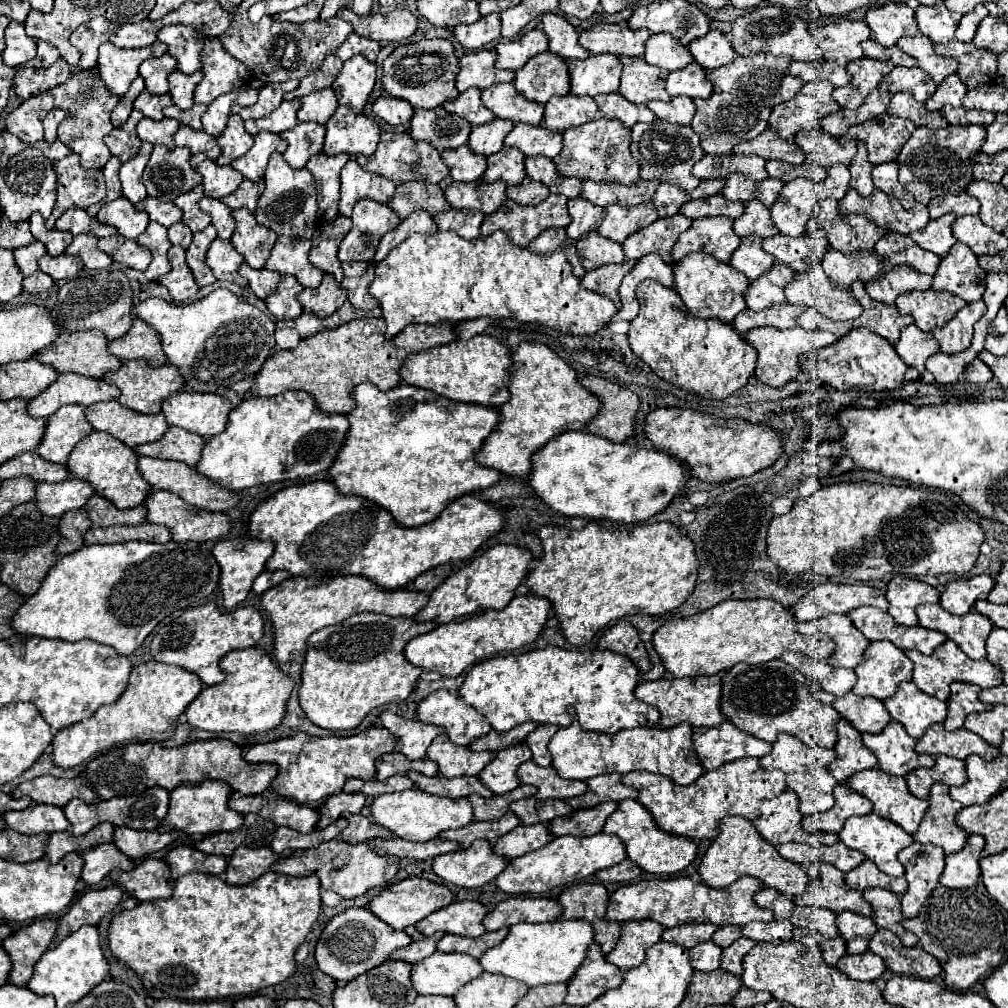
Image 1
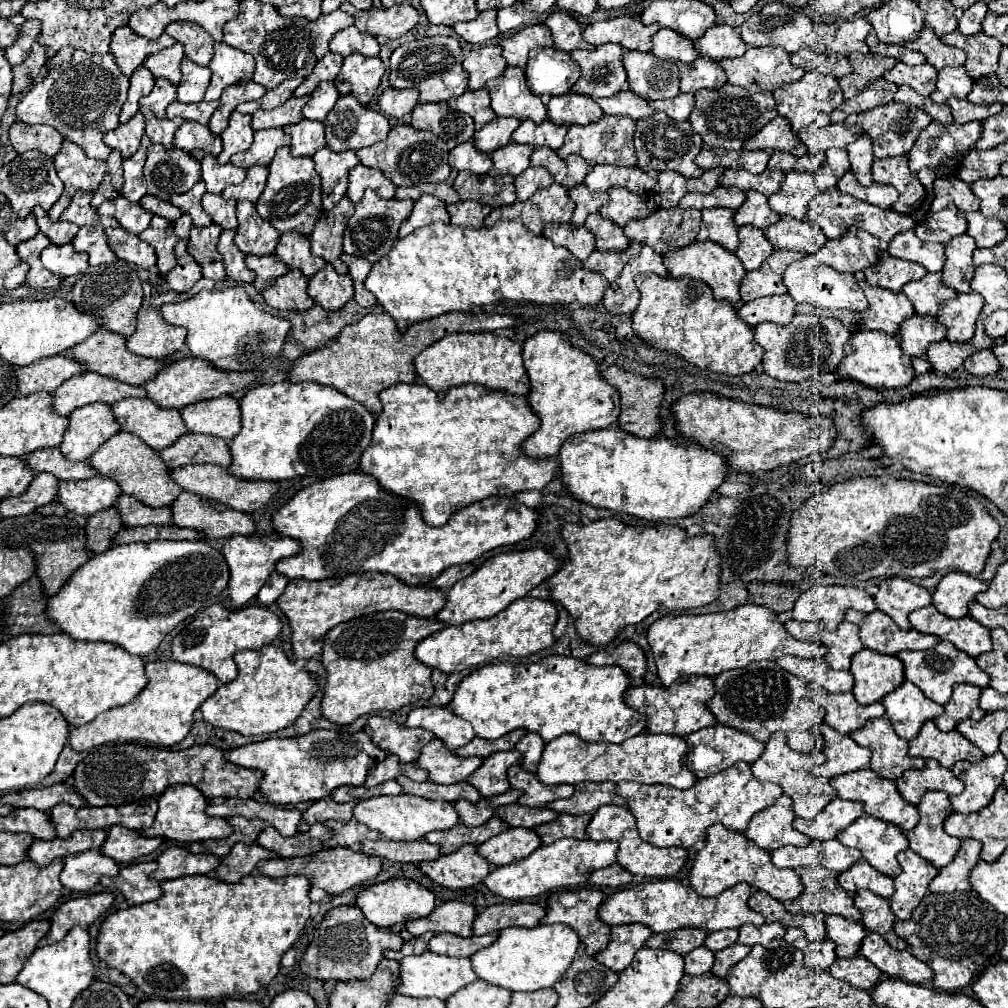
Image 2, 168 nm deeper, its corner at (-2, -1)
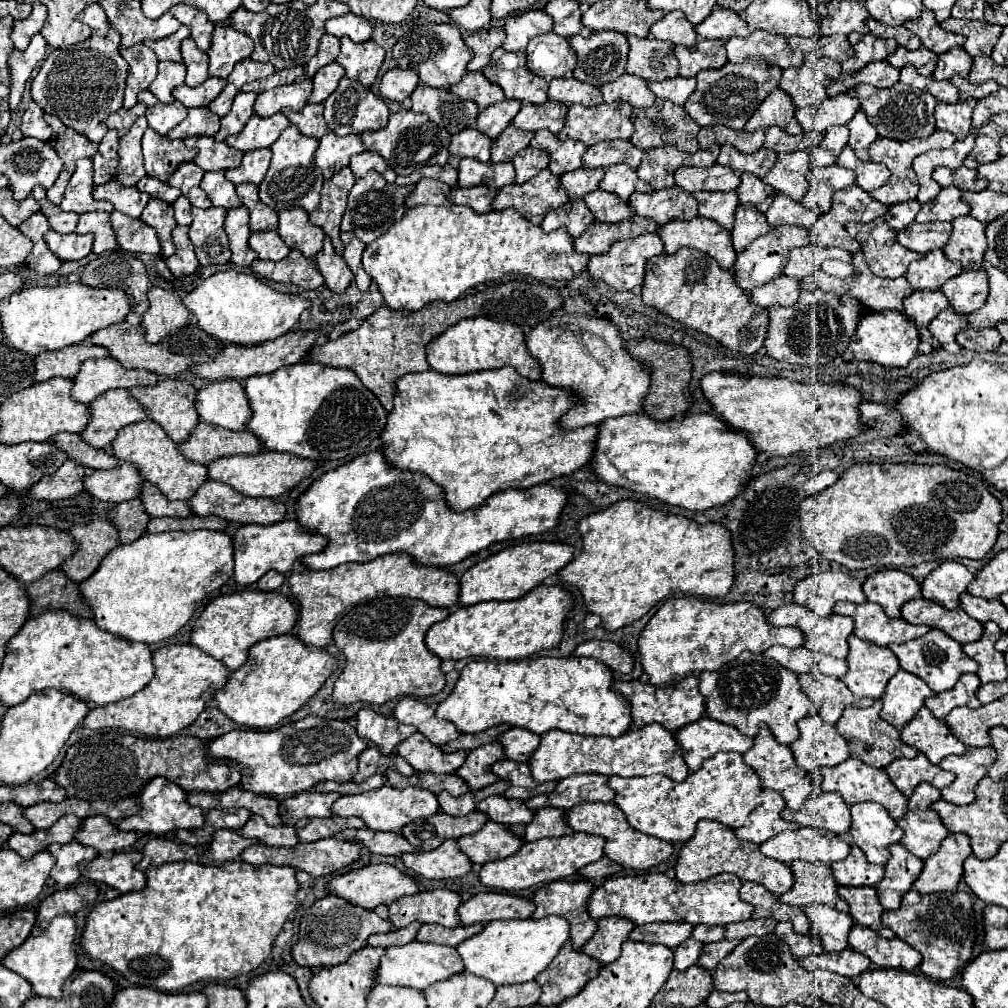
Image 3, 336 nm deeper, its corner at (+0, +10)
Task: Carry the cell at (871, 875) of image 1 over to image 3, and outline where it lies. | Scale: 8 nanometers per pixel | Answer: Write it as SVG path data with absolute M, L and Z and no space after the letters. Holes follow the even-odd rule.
M854 845L850 855L844 861L838 861L832 865L832 873L834 873L834 879L838 881L838 885L870 885L870 887L876 887L884 877L884 867L872 865L866 859L866 855L862 853L862 849L858 849Z

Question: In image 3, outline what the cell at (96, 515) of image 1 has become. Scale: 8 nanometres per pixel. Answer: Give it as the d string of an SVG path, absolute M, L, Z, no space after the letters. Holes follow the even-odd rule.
M142 483L140 499L142 499L144 511L150 517L190 517L192 515L186 501L170 501L158 491L156 485L150 485L150 483Z

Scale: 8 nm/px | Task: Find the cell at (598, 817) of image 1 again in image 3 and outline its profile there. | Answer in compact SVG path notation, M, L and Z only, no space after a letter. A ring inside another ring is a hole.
M544 807L536 811L536 817L524 827L522 837L526 841L536 841L542 837L562 837L572 833L570 825L566 823L566 811L558 807Z

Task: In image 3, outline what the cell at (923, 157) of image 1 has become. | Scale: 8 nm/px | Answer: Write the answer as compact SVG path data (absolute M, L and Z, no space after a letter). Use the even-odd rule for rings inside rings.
M970 97L960 103L938 103L934 117L936 117L936 129L948 129L956 135L956 139L964 139L970 129L970 117L976 101Z

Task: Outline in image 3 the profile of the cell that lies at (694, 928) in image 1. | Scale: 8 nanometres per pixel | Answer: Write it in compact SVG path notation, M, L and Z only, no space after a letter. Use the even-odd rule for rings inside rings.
M650 923L650 925L638 925L630 933L632 941L644 941L644 943L660 943L670 949L686 941L692 933L694 925L690 923Z

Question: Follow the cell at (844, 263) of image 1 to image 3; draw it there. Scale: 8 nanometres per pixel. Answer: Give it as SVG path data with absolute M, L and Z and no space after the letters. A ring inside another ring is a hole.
M852 185L850 189L842 189L842 191L838 191L838 193L834 195L834 203L832 203L830 213L822 215L822 217L816 221L814 229L810 229L810 233L808 233L808 235L810 235L810 243L822 245L822 247L842 247L842 249L846 249L848 253L860 253L862 247L860 247L860 243L846 231L846 225L848 225L850 221L854 221L854 223L870 223L870 221L882 217L888 209L890 209L888 205L876 201L870 193L862 191L862 189L856 187L856 185Z

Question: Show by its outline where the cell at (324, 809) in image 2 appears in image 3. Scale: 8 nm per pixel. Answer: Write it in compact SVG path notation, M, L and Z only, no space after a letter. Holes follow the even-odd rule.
M304 791L300 795L288 797L282 801L282 819L284 823L294 823L302 817L332 817L332 805L340 797L340 793L318 793Z

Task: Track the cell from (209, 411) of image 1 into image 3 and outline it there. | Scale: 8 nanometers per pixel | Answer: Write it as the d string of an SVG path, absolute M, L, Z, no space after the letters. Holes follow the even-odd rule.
M212 381L206 383L198 395L196 395L196 411L200 421L226 427L230 431L242 431L246 429L246 421L250 419L250 405L246 401L246 393L238 381Z

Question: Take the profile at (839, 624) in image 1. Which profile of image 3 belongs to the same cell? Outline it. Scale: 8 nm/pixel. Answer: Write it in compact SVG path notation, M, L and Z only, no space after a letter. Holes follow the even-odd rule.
M796 603L774 609L768 615L774 627L798 627L804 633L804 645L812 651L822 651L826 655L844 659L848 655L848 637L854 633L854 619L846 615L818 617L806 607Z

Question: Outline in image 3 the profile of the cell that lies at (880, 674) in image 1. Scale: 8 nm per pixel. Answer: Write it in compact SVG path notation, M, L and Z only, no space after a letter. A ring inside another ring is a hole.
M856 635L848 639L848 645L848 673L842 677L842 681L854 693L856 699L878 699L884 693L884 687L890 677L900 669L896 655L888 647L860 641Z

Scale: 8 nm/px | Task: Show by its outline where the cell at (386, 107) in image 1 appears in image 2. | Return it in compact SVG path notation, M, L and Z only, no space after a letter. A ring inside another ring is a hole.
M388 88L380 94L378 106L384 114L394 116L394 118L406 118L412 108L418 102L418 92L416 90L398 90L398 88Z

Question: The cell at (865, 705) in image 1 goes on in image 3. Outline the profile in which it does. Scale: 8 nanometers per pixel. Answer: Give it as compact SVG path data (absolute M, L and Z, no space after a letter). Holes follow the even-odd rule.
M806 673L798 677L802 683L804 693L810 697L810 701L818 707L820 717L826 723L836 723L844 711L846 705L852 707L870 707L876 699L854 699L850 689L838 679L838 677L828 677L822 673Z

